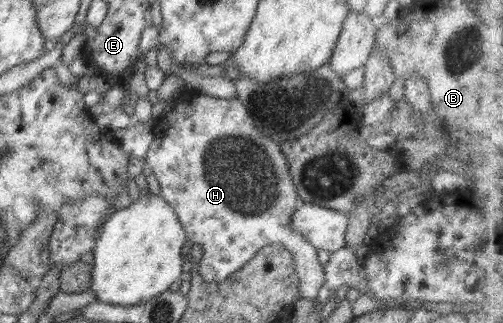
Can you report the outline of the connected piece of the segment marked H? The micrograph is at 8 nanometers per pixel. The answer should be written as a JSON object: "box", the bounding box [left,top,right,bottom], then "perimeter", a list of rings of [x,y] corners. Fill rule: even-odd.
{"box":[145,94,324,299],"perimeter":[[[199,94],[197,97],[185,97],[181,99],[179,103],[172,104],[171,110],[167,112],[162,118],[156,119],[152,131],[154,132],[153,141],[148,147],[145,159],[147,165],[151,167],[152,174],[157,178],[161,188],[161,197],[169,203],[183,229],[185,230],[186,236],[203,247],[203,256],[198,263],[199,273],[205,282],[211,284],[212,282],[225,281],[230,275],[233,275],[236,271],[239,271],[262,247],[271,244],[282,244],[287,248],[293,256],[295,269],[299,278],[299,291],[300,298],[303,299],[315,299],[317,298],[317,292],[324,280],[324,265],[319,261],[317,257],[316,249],[309,243],[301,234],[298,234],[292,228],[292,215],[296,210],[296,206],[300,204],[297,197],[296,187],[294,186],[289,168],[288,161],[280,148],[280,144],[277,145],[276,141],[273,141],[270,137],[261,133],[254,119],[247,109],[245,109],[244,104],[242,104],[236,97],[235,98],[219,98],[211,95]]]}

